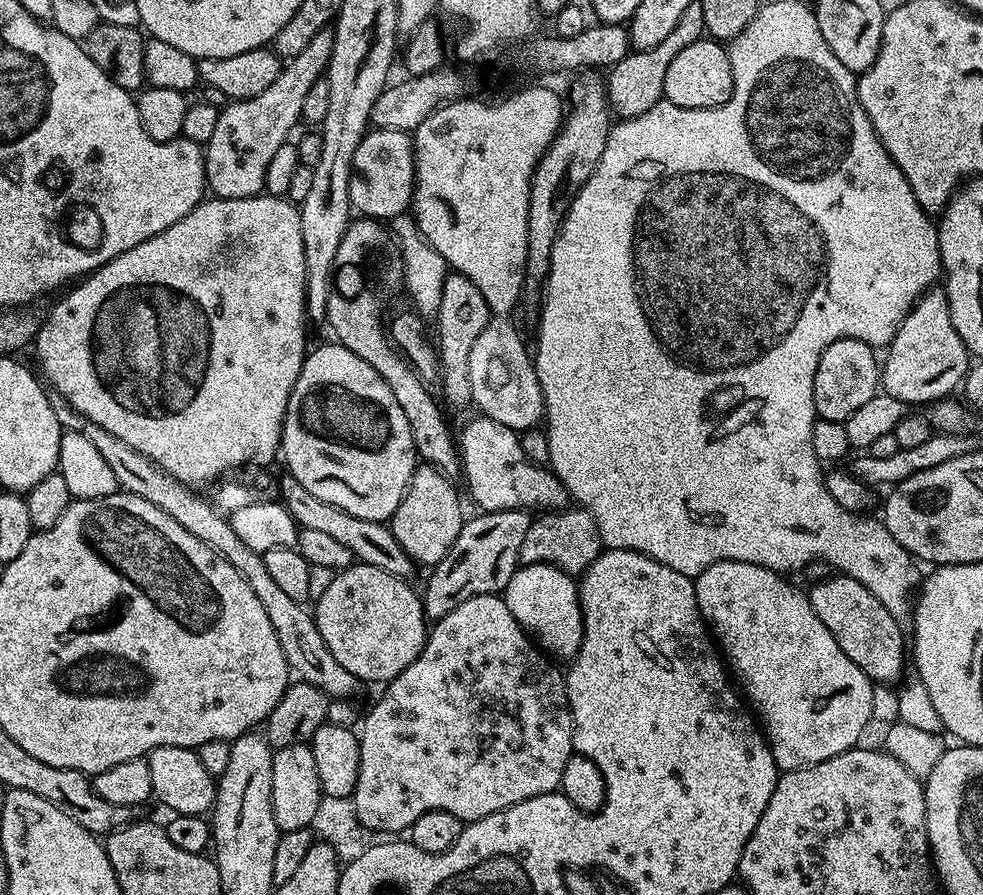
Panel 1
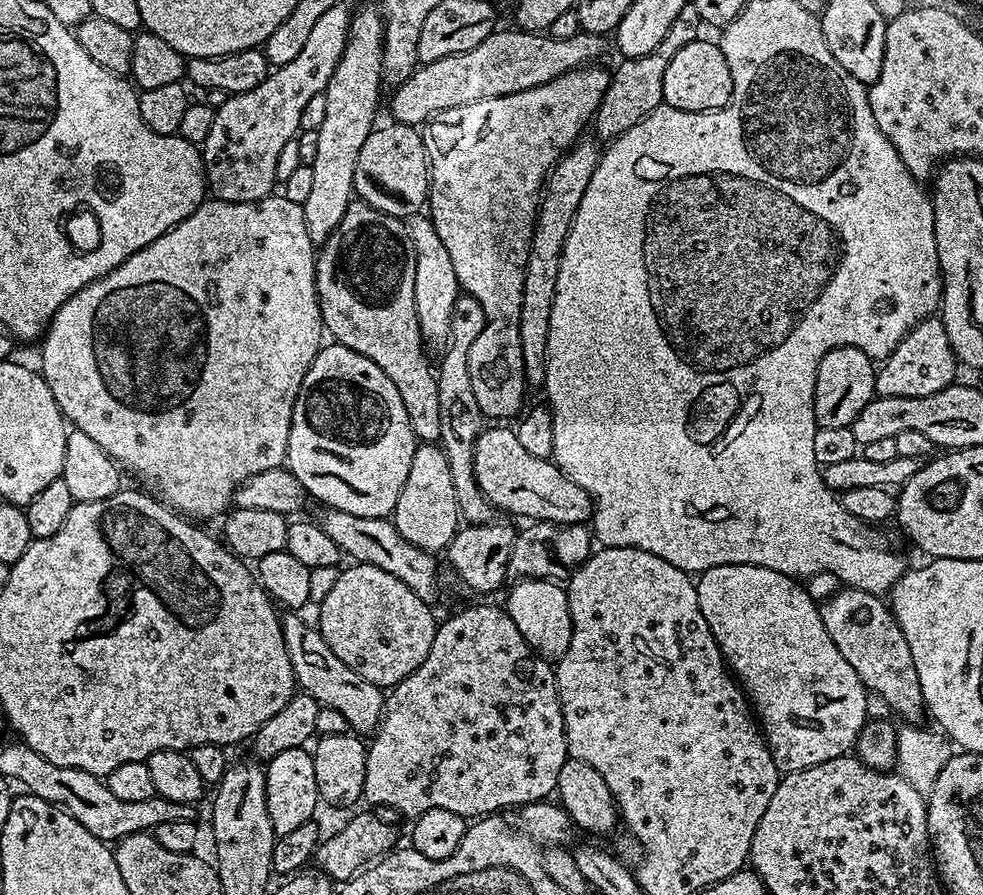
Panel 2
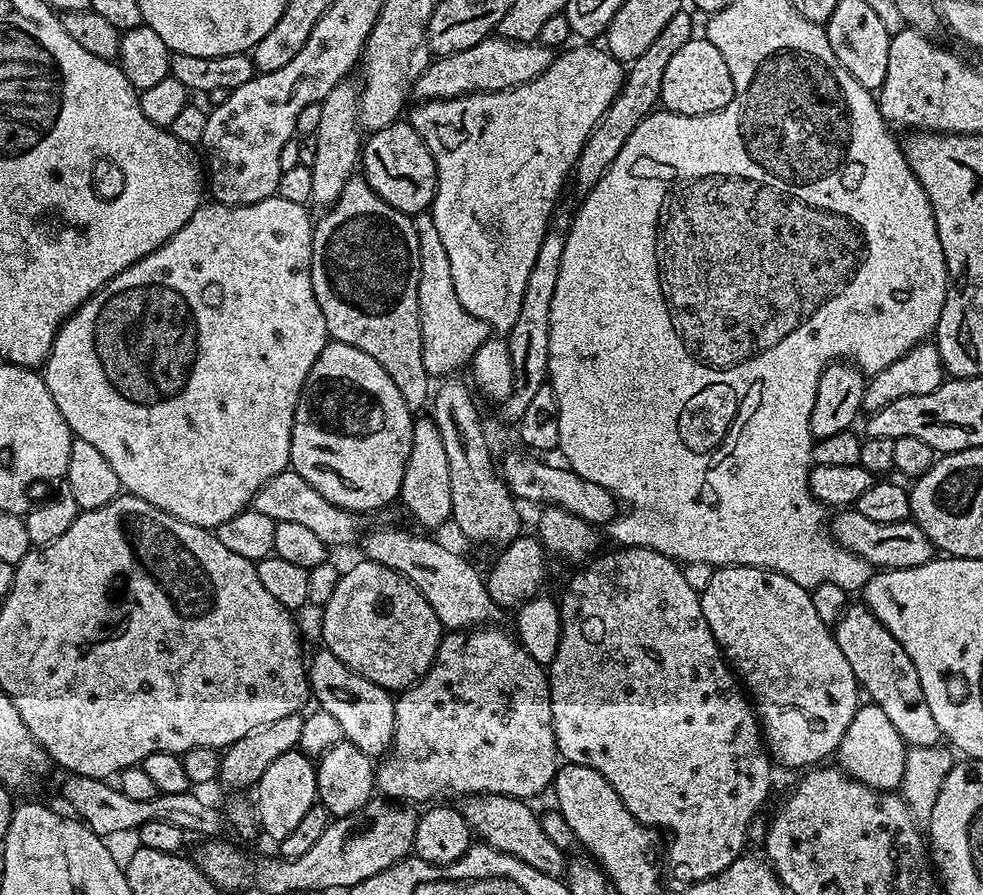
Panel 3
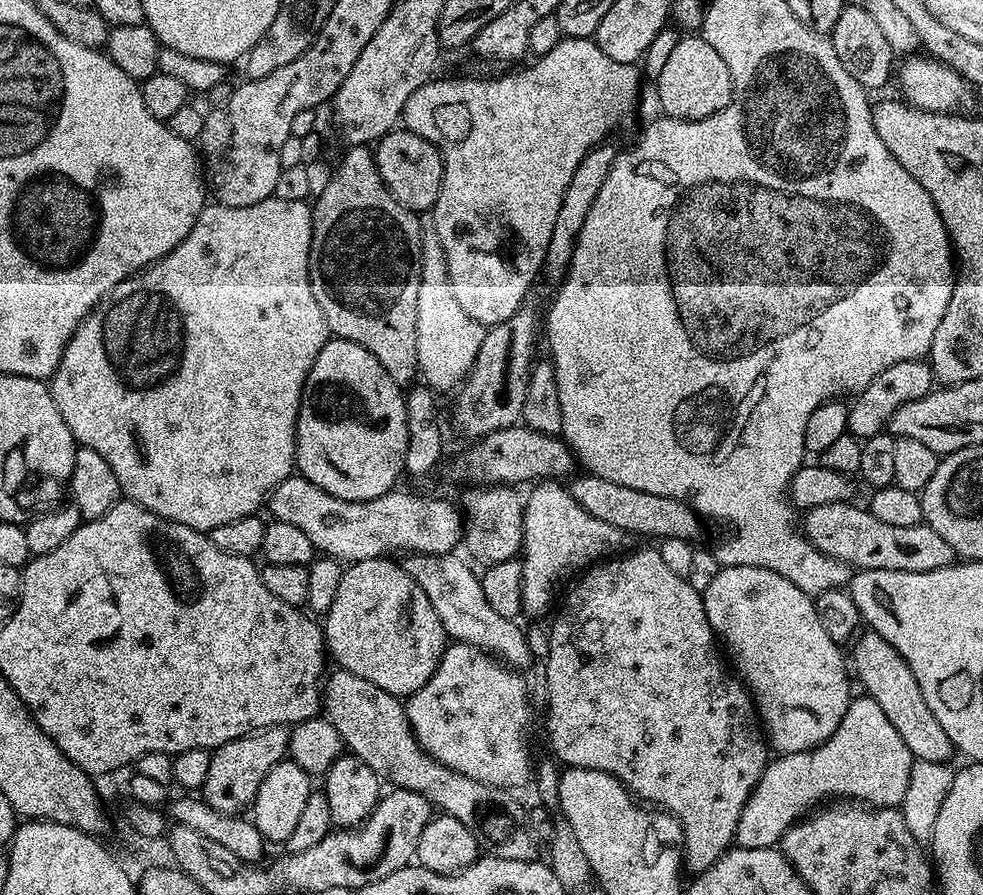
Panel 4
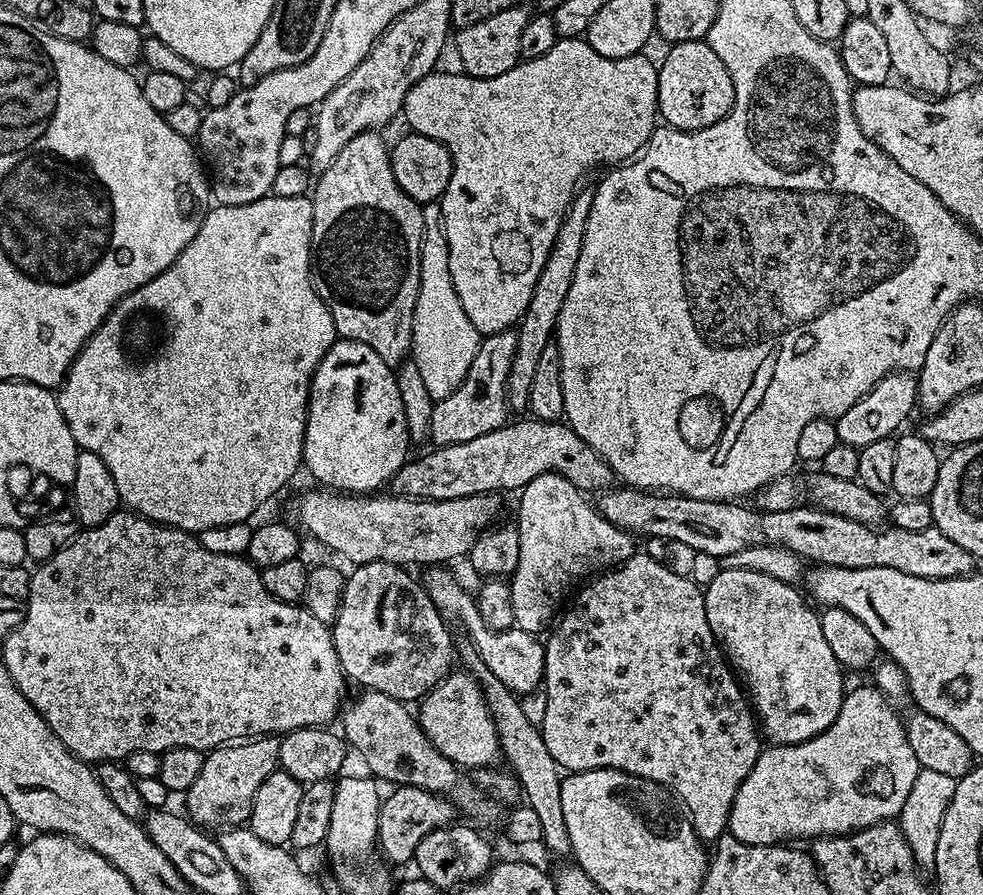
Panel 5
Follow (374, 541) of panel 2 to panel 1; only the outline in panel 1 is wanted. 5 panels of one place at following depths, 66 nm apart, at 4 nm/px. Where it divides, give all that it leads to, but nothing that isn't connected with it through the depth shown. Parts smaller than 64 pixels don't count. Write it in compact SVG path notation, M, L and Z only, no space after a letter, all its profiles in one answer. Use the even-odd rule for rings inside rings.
M284 474L278 480L278 496L290 510L294 522L300 528L306 530L319 530L330 538L342 542L353 554L353 557L361 564L378 566L378 570L386 570L386 574L394 574L401 578L411 577L414 561L398 546L398 538L394 538L391 527L379 520L367 520L366 518L354 518L354 514L346 514L346 510L338 510L338 506L330 506L330 502L322 502L298 482L291 474Z

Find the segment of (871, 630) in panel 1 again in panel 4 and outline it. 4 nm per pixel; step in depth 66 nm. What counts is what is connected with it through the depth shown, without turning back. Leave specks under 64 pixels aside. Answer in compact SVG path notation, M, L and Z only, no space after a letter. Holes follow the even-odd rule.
M871 630L861 631L851 645L850 651L855 679L857 676L861 686L864 687L861 689L871 696L874 702L878 702L878 706L882 706L882 714L886 714L886 718L890 718L890 726L894 726L894 730L902 734L902 742L906 742L913 758L949 763L953 759L951 756L954 756L950 734L942 730L938 718L934 718L930 706L926 706L926 698L922 698L922 694L918 691L914 674L902 658L902 654L898 654L898 650L894 650L894 646L886 642L886 638Z

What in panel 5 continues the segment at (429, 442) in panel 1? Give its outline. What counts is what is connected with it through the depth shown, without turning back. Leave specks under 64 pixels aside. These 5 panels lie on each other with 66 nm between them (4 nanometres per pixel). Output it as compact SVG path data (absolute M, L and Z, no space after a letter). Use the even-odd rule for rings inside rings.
M373 130L350 138L350 142L346 142L346 146L342 146L342 150L338 150L334 162L330 162L330 166L326 166L326 170L315 177L314 187L310 192L312 201L312 285L318 298L322 298L322 302L334 318L337 337L362 342L362 346L370 346L370 350L374 350L374 354L378 354L378 358L382 358L382 362L386 362L389 366L399 366L405 363L406 357L412 351L412 315L420 285L420 245L424 242L426 212L419 202L410 198L410 194L406 194L406 190L402 190L402 186L398 186L392 170L389 145L387 143L384 145L384 140L380 135L379 131Z

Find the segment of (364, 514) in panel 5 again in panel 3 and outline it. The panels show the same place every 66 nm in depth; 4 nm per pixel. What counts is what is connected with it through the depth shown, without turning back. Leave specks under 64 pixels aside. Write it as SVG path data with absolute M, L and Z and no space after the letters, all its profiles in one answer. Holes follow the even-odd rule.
M291 470L280 472L274 478L270 478L270 482L263 484L256 491L256 497L252 500L250 508L258 514L266 514L266 518L276 522L299 522L329 546L355 545L362 532L361 517L357 513L339 508L334 502L322 498L322 494L318 494L318 490L314 490L314 486L306 482L306 478Z

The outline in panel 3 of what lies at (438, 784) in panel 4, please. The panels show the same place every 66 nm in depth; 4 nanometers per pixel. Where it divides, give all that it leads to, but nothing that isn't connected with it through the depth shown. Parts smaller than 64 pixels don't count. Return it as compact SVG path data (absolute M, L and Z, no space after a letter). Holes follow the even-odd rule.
M319 650L311 653L307 661L308 687L313 701L326 714L331 714L342 726L345 740L349 740L362 754L380 758L392 747L392 739L396 736L396 702L393 693L387 688L370 682L370 678L362 678L350 666L346 666L332 652ZM492 794L463 797L459 809L466 818L468 827L483 843L534 866L534 870L542 874L563 877L566 872L565 849L554 846L554 842L546 838L546 830L542 830L540 825L540 816L530 805L531 803L513 796Z

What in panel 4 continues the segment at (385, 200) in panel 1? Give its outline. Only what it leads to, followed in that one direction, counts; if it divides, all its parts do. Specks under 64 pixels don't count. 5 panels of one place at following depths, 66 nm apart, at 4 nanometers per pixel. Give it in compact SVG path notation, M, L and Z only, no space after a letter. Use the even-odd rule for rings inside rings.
M400 126L379 140L375 145L374 155L382 182L388 187L390 194L394 194L398 202L402 202L402 206L417 214L427 213L433 208L442 186L444 163L439 150L429 140Z

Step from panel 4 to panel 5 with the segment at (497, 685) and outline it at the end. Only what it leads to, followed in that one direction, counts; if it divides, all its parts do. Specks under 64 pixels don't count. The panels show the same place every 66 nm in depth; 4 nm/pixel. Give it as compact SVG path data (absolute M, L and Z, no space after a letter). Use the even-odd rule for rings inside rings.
M463 670L449 671L448 675L423 700L419 701L418 708L420 708L420 712L418 711L420 728L426 734L426 738L430 738L432 745L446 758L450 758L453 764L464 770L469 770L468 768L479 770L497 763L496 756L498 760L502 752L500 739L496 733L490 710L484 701L480 685L470 673Z

